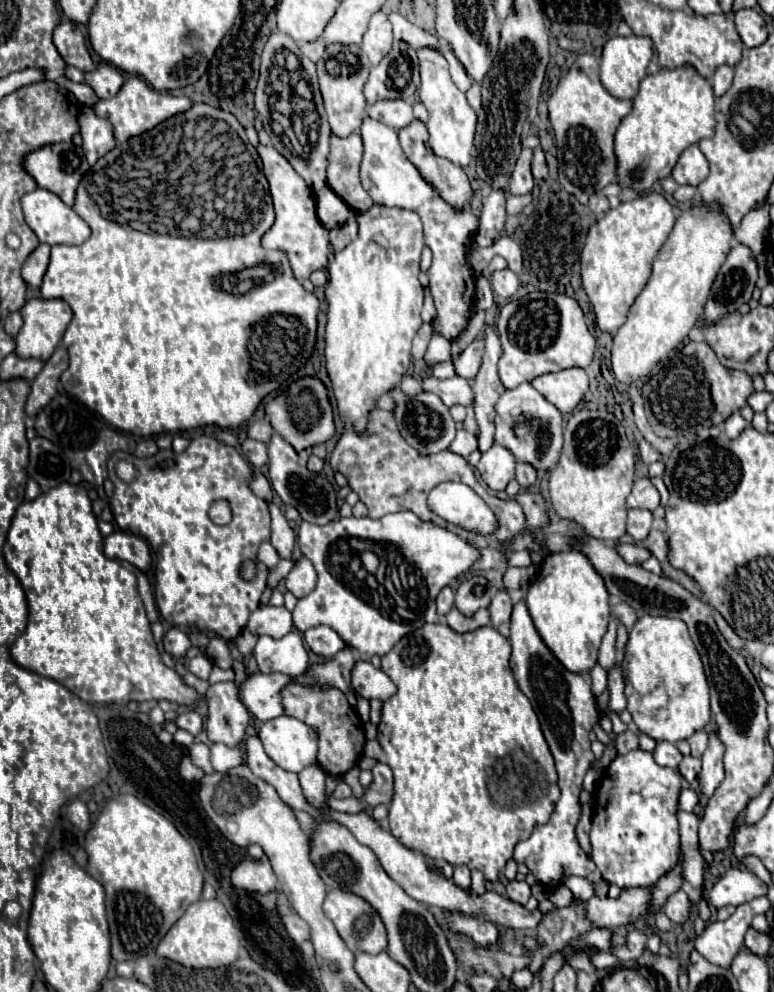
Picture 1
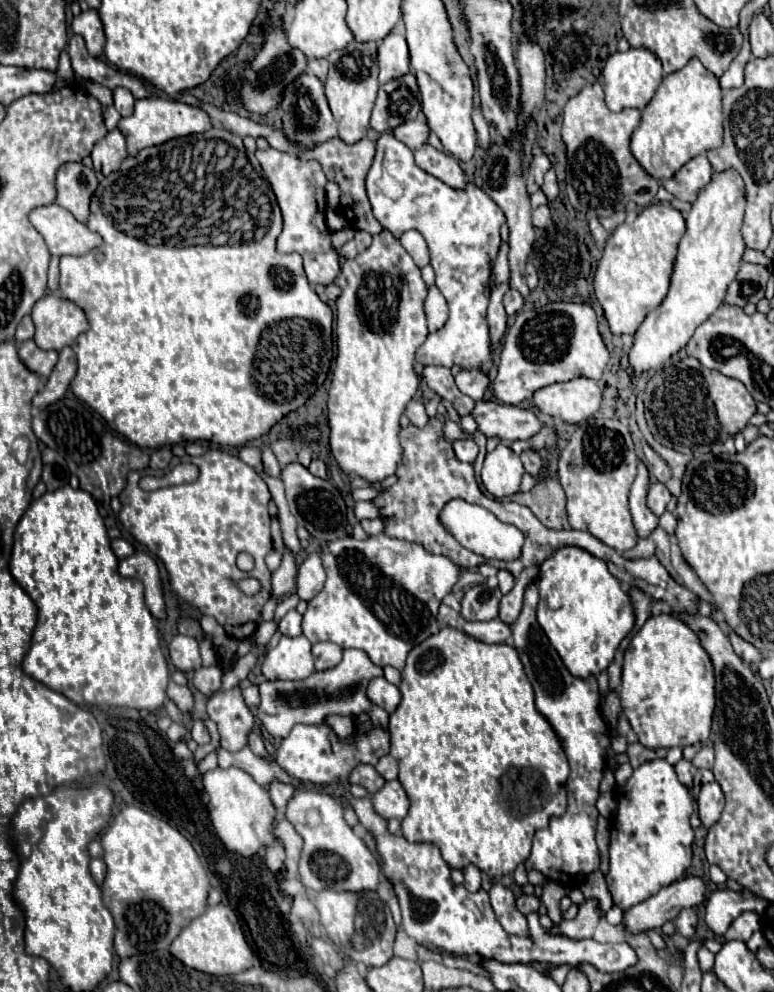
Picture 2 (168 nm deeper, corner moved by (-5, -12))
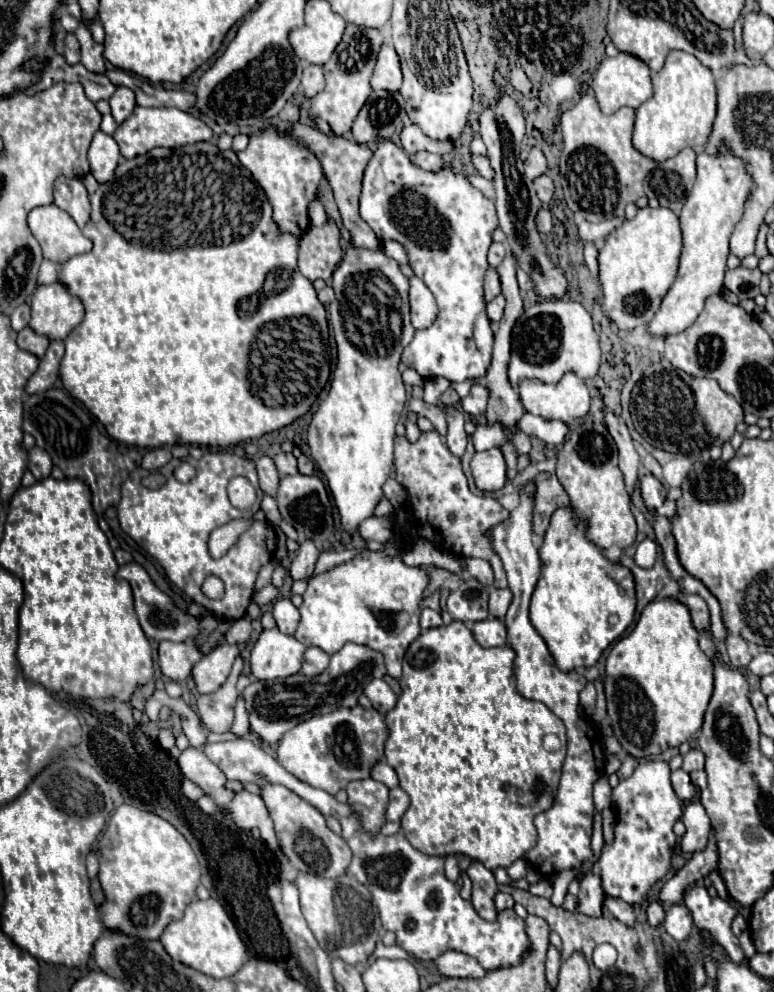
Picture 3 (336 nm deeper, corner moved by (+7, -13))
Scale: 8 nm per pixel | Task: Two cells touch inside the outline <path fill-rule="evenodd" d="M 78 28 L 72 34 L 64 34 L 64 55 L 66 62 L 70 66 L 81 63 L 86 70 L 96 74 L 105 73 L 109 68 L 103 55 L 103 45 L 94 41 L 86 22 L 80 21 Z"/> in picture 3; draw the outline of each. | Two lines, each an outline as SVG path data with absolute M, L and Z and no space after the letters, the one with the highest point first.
M80 21L79 23L78 28L76 28L73 34L80 44L82 66L84 66L86 70L89 70L89 72L96 74L105 73L105 69L109 68L109 66L106 64L103 55L103 45L94 41L86 22Z
M64 34L64 50L61 48L61 52L64 55L66 62L70 66L75 66L81 63L80 44L76 36L72 34Z

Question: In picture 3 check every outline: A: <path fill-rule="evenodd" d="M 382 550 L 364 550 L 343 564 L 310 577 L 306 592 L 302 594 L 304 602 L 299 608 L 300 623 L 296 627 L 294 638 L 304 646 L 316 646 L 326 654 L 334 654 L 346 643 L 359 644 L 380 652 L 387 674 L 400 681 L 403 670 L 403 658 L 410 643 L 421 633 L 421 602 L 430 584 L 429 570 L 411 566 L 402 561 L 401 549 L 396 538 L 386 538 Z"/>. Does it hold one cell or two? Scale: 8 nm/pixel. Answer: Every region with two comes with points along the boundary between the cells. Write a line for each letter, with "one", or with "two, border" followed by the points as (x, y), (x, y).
A: one

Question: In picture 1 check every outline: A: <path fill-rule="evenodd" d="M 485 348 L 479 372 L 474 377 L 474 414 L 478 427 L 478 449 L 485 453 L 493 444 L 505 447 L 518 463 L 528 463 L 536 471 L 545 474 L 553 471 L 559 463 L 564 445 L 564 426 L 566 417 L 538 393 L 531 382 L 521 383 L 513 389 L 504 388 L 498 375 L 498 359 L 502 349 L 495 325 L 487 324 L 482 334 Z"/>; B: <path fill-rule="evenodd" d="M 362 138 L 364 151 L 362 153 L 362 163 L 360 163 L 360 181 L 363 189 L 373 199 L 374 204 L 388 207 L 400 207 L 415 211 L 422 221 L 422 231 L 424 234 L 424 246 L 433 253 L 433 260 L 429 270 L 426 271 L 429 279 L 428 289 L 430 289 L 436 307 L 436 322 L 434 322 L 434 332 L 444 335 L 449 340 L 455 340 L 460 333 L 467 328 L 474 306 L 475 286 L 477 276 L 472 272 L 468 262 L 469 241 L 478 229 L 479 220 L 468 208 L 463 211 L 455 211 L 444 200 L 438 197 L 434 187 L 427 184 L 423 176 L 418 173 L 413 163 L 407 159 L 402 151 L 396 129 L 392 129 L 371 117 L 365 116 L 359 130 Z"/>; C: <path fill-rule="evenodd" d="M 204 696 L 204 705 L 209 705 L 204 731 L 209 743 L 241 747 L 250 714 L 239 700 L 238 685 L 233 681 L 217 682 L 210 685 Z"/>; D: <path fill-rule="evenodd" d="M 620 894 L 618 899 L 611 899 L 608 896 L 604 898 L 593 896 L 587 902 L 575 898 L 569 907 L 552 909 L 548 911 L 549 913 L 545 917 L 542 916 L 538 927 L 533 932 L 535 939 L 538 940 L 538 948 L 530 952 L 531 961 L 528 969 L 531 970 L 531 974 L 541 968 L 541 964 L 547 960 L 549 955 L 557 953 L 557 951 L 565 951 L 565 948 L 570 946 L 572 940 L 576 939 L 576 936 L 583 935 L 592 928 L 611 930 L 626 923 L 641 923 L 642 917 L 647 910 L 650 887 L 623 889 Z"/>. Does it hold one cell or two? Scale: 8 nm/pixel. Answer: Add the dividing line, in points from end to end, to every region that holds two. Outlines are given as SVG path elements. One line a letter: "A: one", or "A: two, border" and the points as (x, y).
A: two, border (504, 388), (493, 406), (495, 414), (493, 417), (495, 428), (493, 434), (494, 443)
B: one
C: one
D: two, border (586, 902), (585, 915), (592, 927)

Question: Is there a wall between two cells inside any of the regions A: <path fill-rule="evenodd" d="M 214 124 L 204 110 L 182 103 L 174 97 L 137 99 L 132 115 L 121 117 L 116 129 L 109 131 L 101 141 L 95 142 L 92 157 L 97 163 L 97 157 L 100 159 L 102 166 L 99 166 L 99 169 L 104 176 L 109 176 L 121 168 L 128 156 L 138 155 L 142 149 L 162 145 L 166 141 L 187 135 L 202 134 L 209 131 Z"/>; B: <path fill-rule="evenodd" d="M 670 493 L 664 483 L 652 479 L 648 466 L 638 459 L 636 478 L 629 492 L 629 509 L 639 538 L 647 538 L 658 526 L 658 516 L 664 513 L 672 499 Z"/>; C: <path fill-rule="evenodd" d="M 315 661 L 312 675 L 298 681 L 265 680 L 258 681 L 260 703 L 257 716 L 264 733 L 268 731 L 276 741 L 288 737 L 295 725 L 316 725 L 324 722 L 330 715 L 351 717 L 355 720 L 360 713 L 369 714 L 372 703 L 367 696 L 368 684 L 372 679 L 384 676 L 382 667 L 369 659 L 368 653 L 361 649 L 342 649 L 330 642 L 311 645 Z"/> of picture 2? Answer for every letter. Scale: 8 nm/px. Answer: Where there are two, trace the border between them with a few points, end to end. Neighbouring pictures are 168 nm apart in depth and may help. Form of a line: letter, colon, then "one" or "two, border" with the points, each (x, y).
A: two, border (117, 127), (124, 137), (126, 150), (129, 155)
B: two, border (652, 479), (647, 489), (646, 504), (657, 516)
C: two, border (343, 650), (341, 659), (334, 666), (315, 671)

